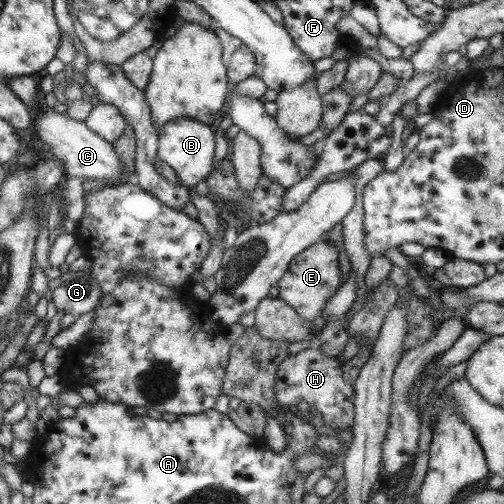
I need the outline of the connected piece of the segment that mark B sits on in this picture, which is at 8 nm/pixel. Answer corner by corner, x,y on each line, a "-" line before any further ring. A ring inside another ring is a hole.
187,117
172,118
158,128
157,159
169,166
181,186
193,187
213,170
214,126

